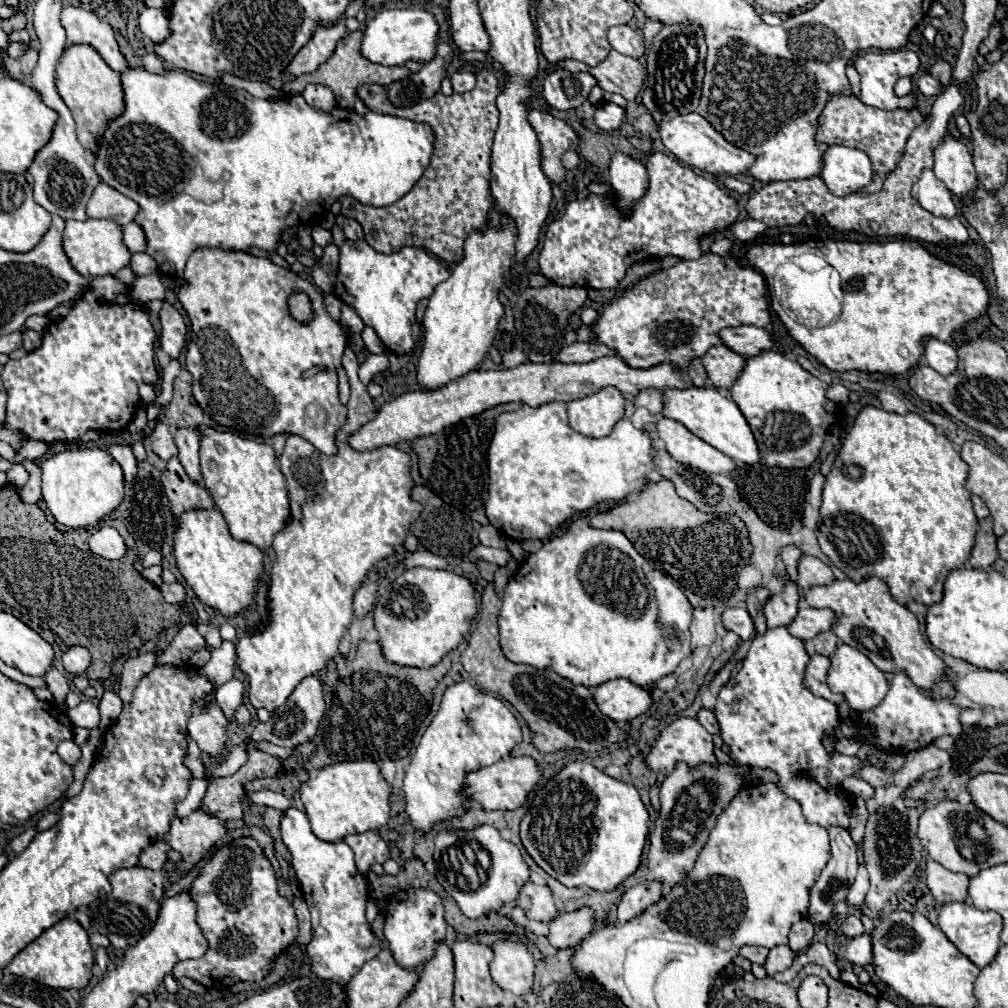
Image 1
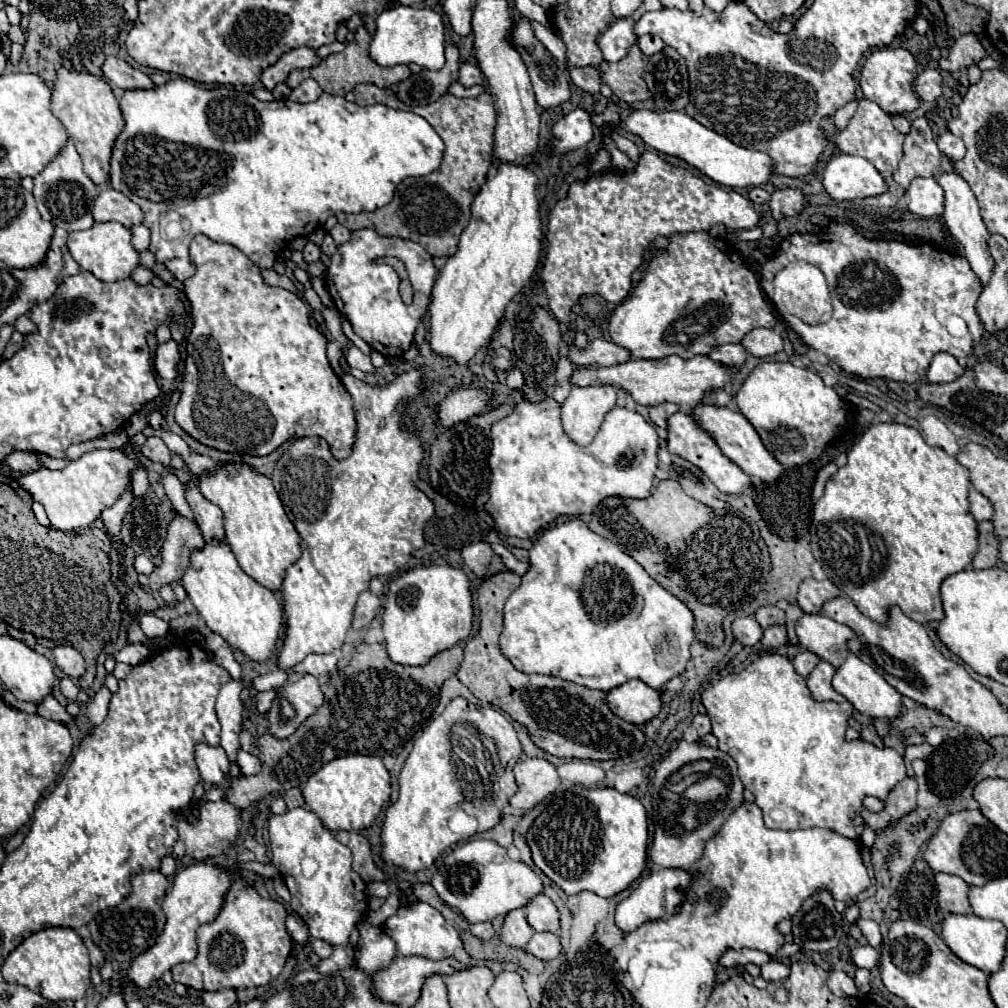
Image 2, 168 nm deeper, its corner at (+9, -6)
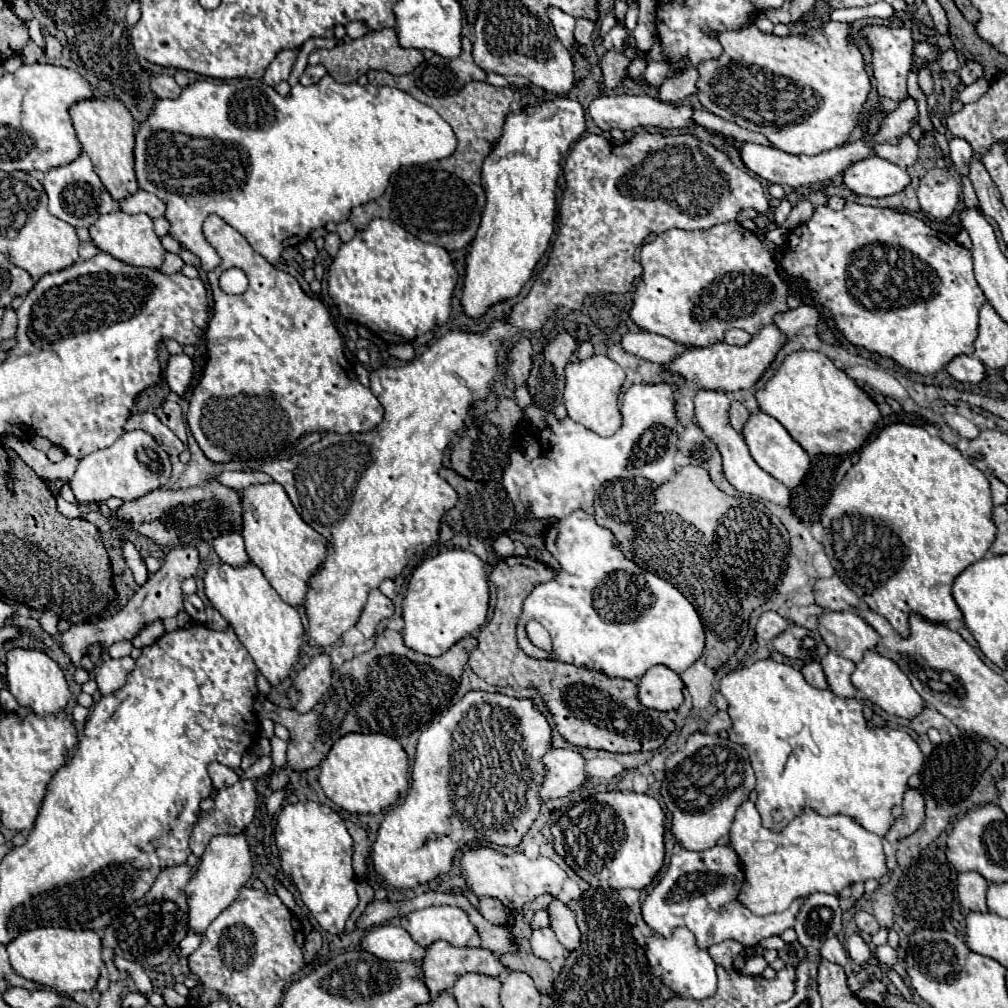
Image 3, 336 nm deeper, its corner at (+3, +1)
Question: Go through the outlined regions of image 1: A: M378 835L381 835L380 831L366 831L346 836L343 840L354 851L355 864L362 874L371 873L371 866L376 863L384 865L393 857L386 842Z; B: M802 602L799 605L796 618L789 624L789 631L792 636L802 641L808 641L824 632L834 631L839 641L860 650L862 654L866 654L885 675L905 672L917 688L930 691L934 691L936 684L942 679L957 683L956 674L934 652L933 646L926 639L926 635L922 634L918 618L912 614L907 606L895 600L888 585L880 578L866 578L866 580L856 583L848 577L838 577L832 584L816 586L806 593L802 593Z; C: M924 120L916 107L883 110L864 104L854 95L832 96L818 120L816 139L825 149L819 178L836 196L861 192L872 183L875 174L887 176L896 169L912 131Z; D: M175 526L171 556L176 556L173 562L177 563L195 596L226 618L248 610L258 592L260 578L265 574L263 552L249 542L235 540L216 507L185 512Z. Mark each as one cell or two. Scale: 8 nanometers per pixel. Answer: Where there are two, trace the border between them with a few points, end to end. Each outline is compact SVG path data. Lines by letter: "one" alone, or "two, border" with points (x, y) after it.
A: one
B: two, border (802, 603), (811, 607), (830, 609), (836, 616), (836, 621), (832, 627), (833, 630)
C: two, border (824, 147), (840, 144), (861, 149), (869, 158), (875, 173)
D: one

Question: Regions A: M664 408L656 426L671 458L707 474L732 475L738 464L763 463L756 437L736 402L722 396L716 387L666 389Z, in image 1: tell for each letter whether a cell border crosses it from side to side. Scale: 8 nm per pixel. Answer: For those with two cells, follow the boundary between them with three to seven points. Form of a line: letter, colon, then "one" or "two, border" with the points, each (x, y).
A: two, border (661, 415), (671, 417), (683, 423), (692, 432), (728, 455), (737, 464)

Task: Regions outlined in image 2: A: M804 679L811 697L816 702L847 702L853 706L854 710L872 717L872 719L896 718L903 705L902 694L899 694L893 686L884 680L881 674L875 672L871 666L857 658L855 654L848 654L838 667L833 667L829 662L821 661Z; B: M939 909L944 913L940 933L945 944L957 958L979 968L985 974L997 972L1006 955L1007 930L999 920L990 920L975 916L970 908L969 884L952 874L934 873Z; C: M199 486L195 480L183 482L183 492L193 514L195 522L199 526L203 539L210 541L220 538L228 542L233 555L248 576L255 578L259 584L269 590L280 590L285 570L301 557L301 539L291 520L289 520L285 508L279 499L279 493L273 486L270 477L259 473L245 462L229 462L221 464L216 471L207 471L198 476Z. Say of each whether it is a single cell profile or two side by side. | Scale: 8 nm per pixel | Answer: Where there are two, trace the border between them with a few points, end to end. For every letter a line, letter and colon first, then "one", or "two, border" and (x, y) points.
A: two, border (836, 667), (832, 675), (831, 685), (846, 701)
B: two, border (971, 910), (969, 913), (947, 912), (945, 914)
C: two, border (199, 486), (198, 488), (201, 493), (222, 512), (223, 530), (226, 540)

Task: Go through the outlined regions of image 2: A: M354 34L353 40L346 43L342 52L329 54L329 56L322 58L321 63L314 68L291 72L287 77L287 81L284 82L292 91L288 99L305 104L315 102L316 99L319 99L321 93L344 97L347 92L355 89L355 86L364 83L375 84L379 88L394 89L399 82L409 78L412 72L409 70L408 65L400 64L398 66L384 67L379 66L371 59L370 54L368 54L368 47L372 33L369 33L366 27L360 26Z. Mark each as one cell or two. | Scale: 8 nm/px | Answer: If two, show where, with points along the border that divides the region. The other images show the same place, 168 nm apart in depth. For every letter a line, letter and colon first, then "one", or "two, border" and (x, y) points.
A: two, border (291, 90), (303, 79), (311, 77), (317, 82), (323, 92)

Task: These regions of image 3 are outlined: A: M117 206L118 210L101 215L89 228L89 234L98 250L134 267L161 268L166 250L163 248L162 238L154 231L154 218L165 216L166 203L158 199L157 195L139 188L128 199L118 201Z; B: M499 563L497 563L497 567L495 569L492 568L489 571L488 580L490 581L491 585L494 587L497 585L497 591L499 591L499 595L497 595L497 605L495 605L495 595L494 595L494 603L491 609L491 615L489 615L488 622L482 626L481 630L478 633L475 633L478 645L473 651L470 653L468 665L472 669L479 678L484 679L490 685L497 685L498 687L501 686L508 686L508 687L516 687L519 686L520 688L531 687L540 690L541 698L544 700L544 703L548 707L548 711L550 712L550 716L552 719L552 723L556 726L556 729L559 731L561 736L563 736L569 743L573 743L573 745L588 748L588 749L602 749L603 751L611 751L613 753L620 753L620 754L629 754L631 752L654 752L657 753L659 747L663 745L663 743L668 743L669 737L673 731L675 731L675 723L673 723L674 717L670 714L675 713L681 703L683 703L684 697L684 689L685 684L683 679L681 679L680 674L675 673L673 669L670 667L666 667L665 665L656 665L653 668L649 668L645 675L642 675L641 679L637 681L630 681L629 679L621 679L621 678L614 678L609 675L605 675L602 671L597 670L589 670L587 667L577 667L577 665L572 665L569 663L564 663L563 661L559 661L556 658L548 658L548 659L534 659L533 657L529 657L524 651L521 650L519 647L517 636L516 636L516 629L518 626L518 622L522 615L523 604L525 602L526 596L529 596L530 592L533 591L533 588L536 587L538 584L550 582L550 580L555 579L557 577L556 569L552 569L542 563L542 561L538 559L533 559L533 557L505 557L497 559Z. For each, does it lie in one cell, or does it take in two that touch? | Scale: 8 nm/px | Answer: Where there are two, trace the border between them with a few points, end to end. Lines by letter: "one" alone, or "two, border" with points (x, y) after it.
A: two, border (118, 210), (130, 213), (144, 212), (153, 218)
B: two, border (637, 681), (637, 697), (643, 704), (656, 710), (670, 713)

